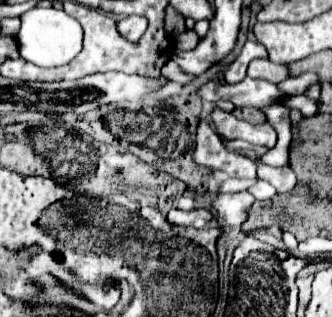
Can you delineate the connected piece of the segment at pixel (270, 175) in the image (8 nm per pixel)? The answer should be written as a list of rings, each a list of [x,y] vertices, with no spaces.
[[[260,159],[254,161],[256,167],[258,167],[258,177],[272,183],[276,187],[278,193],[286,193],[286,191],[292,191],[294,185],[296,185],[296,175],[294,171],[290,169],[290,165],[284,165],[284,167],[270,167],[270,165],[264,165]]]

